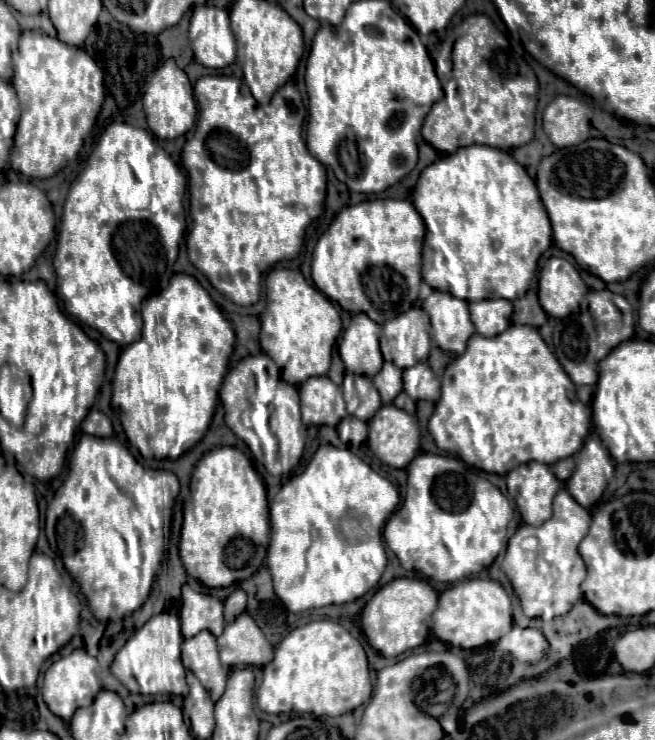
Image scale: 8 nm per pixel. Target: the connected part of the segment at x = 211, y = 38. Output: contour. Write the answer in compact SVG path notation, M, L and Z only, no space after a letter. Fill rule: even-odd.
M195 6L189 26L189 40L195 60L207 68L225 68L235 60L235 36L229 26L229 12L215 6Z

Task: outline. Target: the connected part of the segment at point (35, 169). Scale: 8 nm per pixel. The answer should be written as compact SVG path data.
M25 30L21 34L19 48L13 54L13 68L15 68L15 74L11 82L13 82L13 88L17 90L23 114L13 138L11 168L29 178L51 178L61 168L65 168L71 160L77 158L83 146L83 138L91 132L95 124L95 118L105 98L103 72L101 68L97 68L95 60L85 50L67 46L57 38L51 38L45 32L35 32L35 30Z

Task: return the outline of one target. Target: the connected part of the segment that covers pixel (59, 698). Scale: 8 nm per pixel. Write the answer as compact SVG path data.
M83 648L73 650L69 656L53 662L45 672L43 700L49 706L49 710L63 720L71 720L71 716L77 708L89 706L99 690L101 690L101 682L97 676L97 660L93 656L89 656Z

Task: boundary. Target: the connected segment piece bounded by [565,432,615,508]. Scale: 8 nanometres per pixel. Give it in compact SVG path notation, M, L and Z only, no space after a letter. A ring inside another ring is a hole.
M597 432L589 434L579 454L575 454L573 458L577 468L573 476L565 482L565 488L583 508L591 508L607 487L607 477L613 478L614 463L607 448L601 444Z

